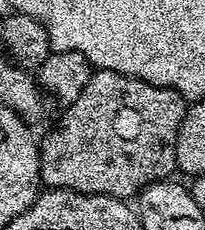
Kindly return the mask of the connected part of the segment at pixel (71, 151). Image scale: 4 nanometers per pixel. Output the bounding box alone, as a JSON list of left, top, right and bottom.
[38,70,187,201]

